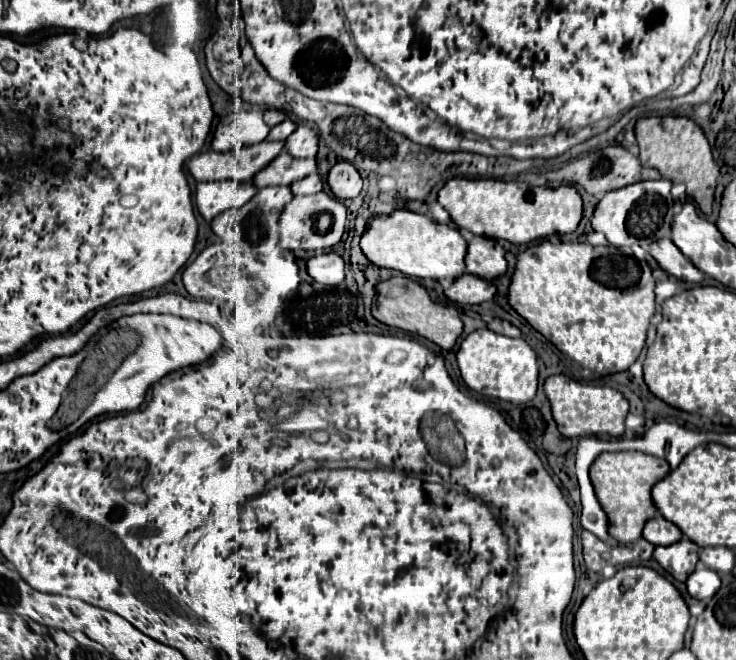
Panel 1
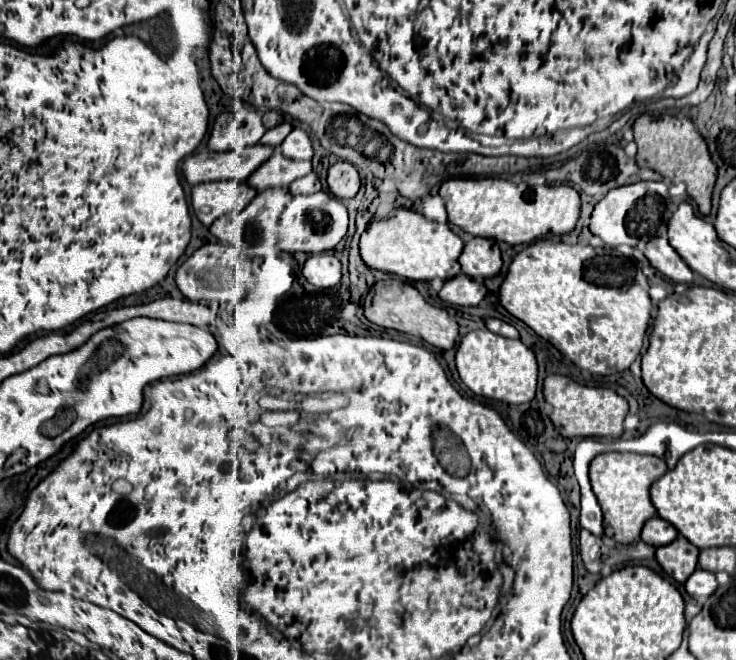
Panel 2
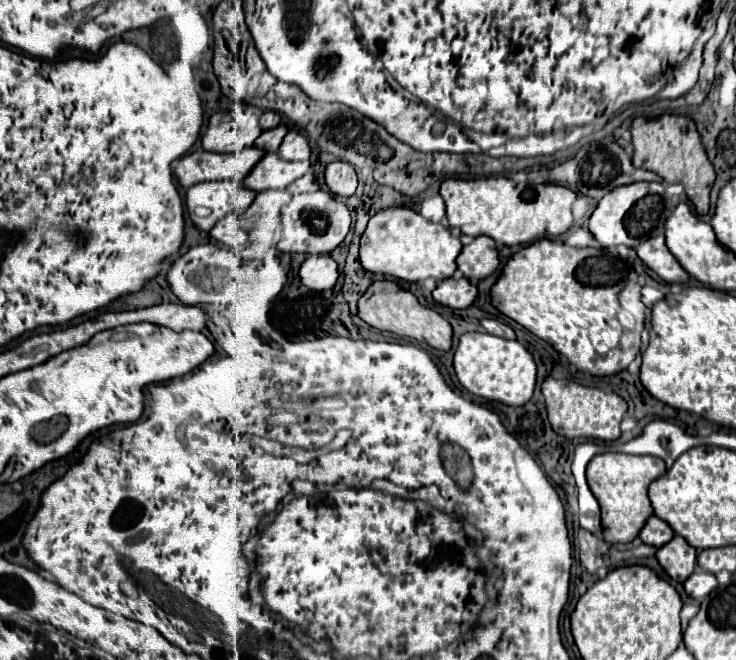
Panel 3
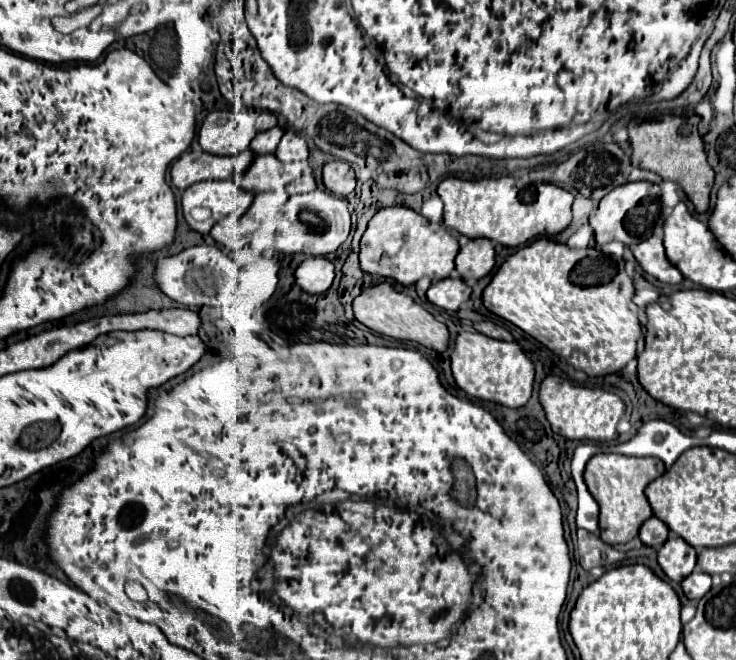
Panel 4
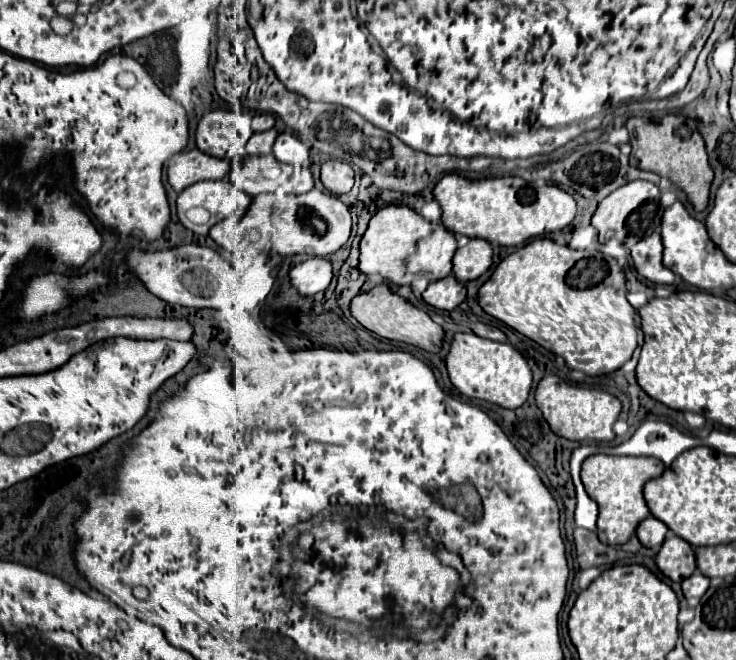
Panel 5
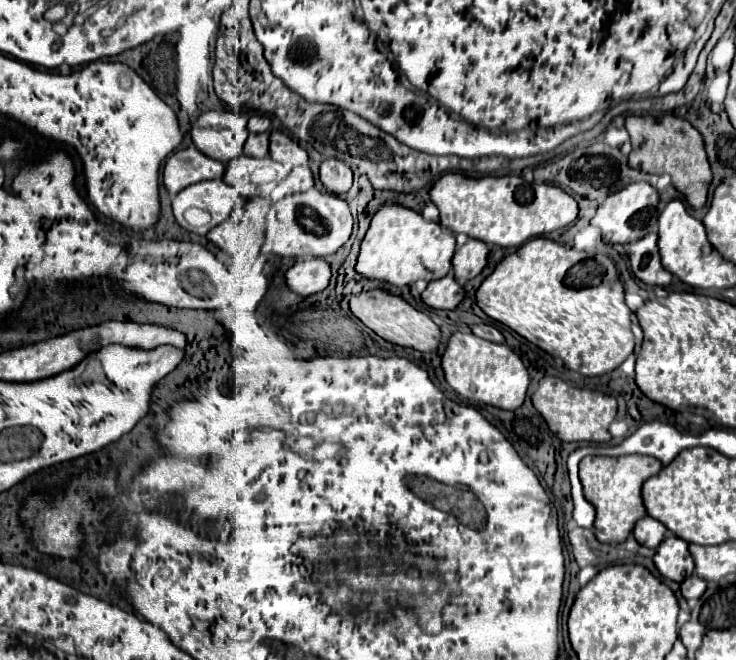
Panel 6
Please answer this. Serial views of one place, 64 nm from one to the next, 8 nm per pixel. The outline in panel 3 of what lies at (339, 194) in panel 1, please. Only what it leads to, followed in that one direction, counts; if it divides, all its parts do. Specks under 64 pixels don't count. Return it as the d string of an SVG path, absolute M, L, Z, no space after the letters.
M342 160L330 162L326 166L326 184L328 184L330 192L336 196L344 196L344 198L352 196L358 186L354 166L348 162L342 162Z

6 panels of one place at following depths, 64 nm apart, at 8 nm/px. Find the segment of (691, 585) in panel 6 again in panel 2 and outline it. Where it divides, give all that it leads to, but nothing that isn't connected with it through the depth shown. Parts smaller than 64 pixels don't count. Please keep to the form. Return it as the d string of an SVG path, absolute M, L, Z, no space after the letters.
M696 568L696 570L692 572L692 576L686 580L686 592L688 592L692 598L696 598L696 600L712 596L712 592L714 592L716 588L718 588L718 582L716 582L714 574L708 572L708 570L704 570L704 568Z

